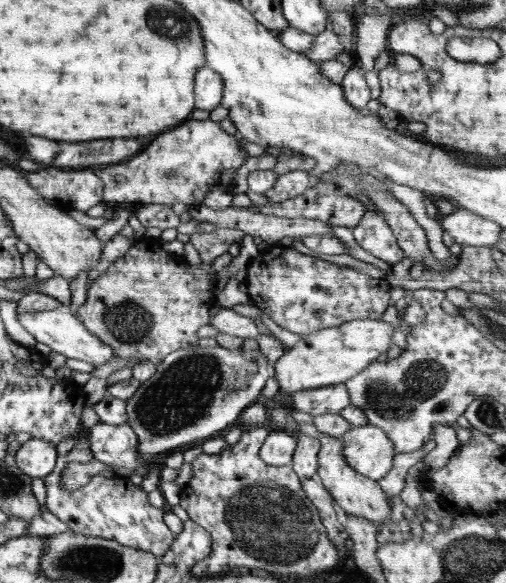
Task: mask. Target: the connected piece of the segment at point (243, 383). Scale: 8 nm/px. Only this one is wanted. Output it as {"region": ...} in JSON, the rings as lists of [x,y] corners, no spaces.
{"region":[[[195,344],[189,348],[181,348],[168,354],[162,361],[157,362],[156,373],[140,383],[136,393],[126,401],[129,426],[138,436],[137,452],[139,458],[146,462],[156,454],[183,451],[187,448],[212,439],[223,430],[229,430],[239,418],[241,412],[253,405],[257,396],[267,382],[267,378],[274,374],[267,366],[267,358],[257,350],[245,350],[218,347],[206,347]]]}

